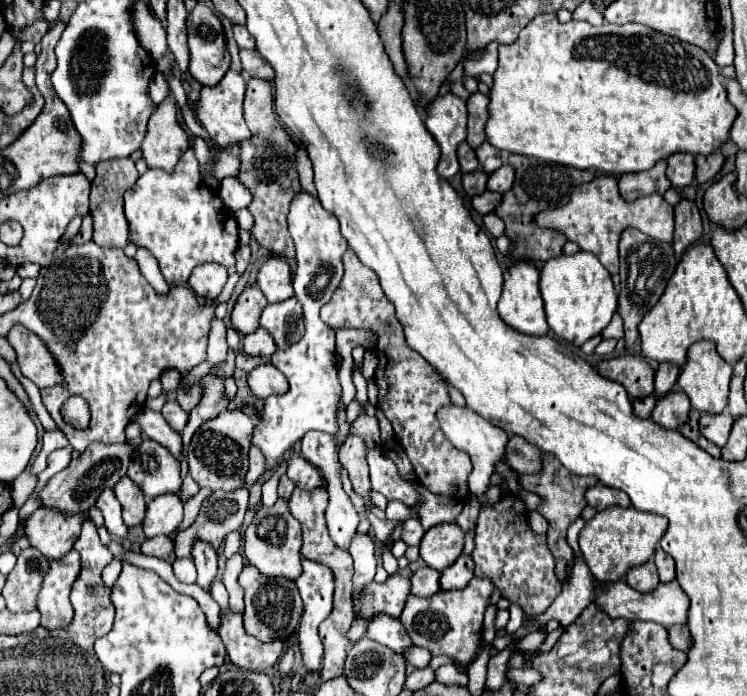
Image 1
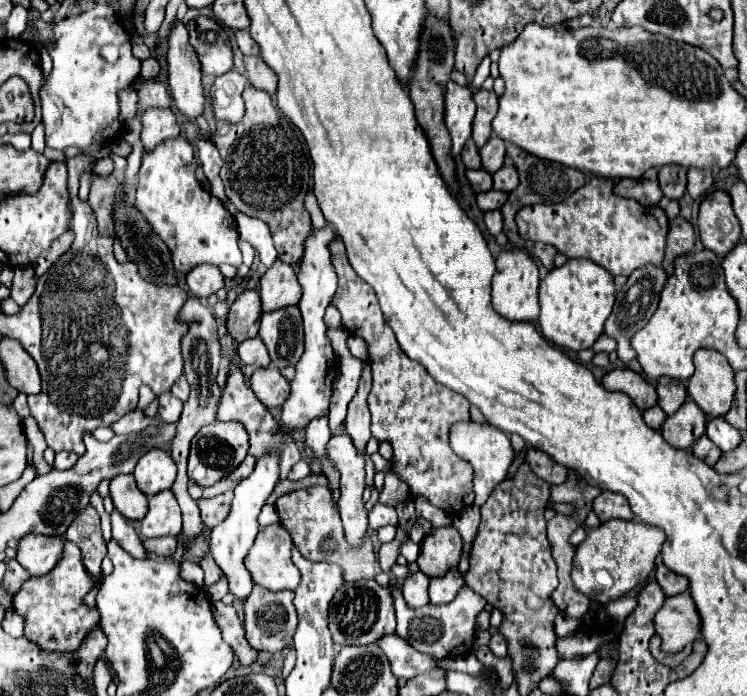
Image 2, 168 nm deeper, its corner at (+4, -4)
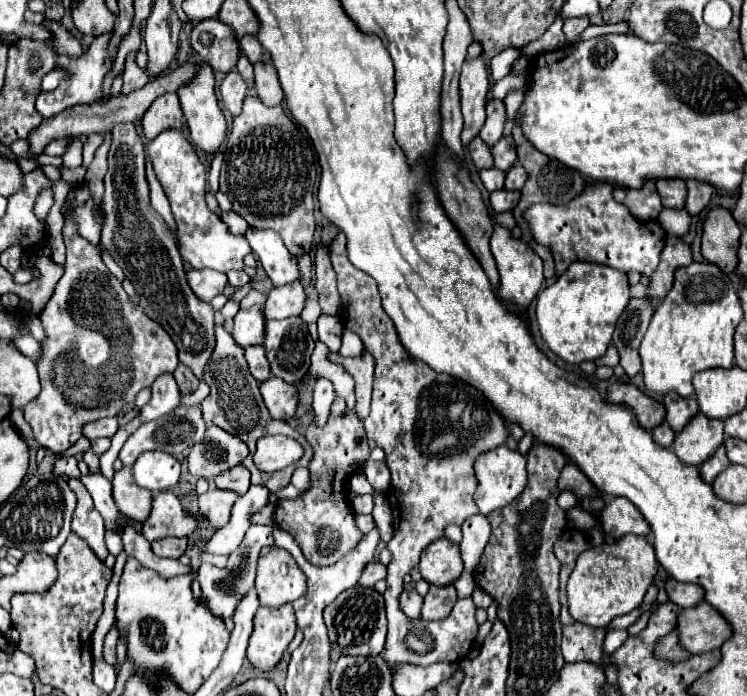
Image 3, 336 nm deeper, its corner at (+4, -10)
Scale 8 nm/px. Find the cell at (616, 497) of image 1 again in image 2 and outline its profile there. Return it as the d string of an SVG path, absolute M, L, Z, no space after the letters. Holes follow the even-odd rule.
M601 492L593 502L593 512L599 516L601 522L607 522L611 518L619 520L633 520L631 508L627 504L625 496L619 496L615 492Z

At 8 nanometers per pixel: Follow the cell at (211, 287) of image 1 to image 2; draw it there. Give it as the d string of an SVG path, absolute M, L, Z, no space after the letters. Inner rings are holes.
M199 264L187 274L187 286L195 298L209 298L223 288L223 274L217 266Z

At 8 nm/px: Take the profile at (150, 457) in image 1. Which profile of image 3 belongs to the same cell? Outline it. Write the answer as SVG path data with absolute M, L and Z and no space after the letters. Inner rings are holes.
M167 452L141 454L133 466L135 484L151 492L171 490L179 480L179 462Z

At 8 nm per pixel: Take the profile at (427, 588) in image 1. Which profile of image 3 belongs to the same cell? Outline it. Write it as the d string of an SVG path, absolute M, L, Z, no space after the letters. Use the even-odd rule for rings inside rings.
M403 590L399 602L401 602L401 610L403 610L409 618L419 618L419 616L421 616L423 596L417 594L417 590Z

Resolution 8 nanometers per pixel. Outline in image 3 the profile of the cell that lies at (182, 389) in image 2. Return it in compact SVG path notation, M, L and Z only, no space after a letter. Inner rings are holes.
M179 364L179 366L177 366L177 370L175 370L173 378L177 380L179 392L181 392L183 396L187 396L187 394L195 392L195 390L197 390L197 386L199 386L199 380L197 380L197 378L191 374L191 370L187 370L183 364Z

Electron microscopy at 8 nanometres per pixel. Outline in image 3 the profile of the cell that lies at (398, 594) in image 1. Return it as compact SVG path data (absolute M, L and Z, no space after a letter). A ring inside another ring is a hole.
M353 586L351 590L341 592L335 602L331 602L325 612L325 626L329 630L329 640L335 654L353 654L353 656L369 656L369 654L381 654L385 648L385 636L387 630L387 618L385 618L385 604L383 596L375 588L361 588Z

